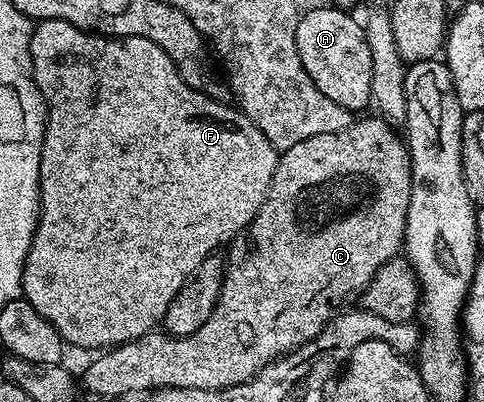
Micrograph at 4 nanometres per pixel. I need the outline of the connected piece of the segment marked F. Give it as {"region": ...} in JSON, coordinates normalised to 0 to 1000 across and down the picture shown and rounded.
{"region":[[[87,47],[64,82],[60,129],[68,199],[93,254],[93,338],[81,400],[85,537],[76,545],[64,619],[56,629],[43,729],[58,754],[72,759],[72,779],[89,786],[140,861],[145,853],[151,863],[231,868],[318,821],[339,796],[345,759],[362,749],[370,719],[378,719],[384,699],[407,682],[415,652],[479,604],[527,540],[527,530],[535,530],[535,510],[543,510],[552,470],[568,440],[576,378],[488,264],[471,266],[471,254],[440,246],[386,211],[353,142],[345,142],[345,132],[337,132],[320,102],[293,87],[219,92],[163,72],[138,52]]]}

